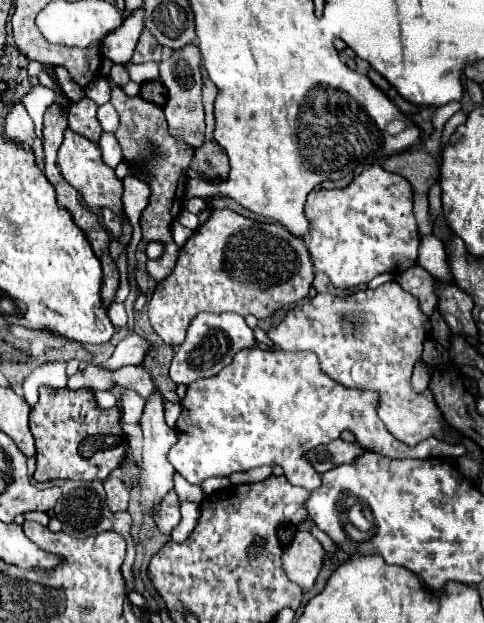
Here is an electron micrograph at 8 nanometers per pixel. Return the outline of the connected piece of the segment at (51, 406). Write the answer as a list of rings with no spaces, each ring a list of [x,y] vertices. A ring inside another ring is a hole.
[[[40,387],[40,399],[30,413],[30,431],[36,439],[38,467],[36,481],[78,479],[78,481],[104,481],[118,469],[128,451],[126,435],[120,427],[122,411],[118,407],[100,409],[94,393],[88,389],[54,389]]]

